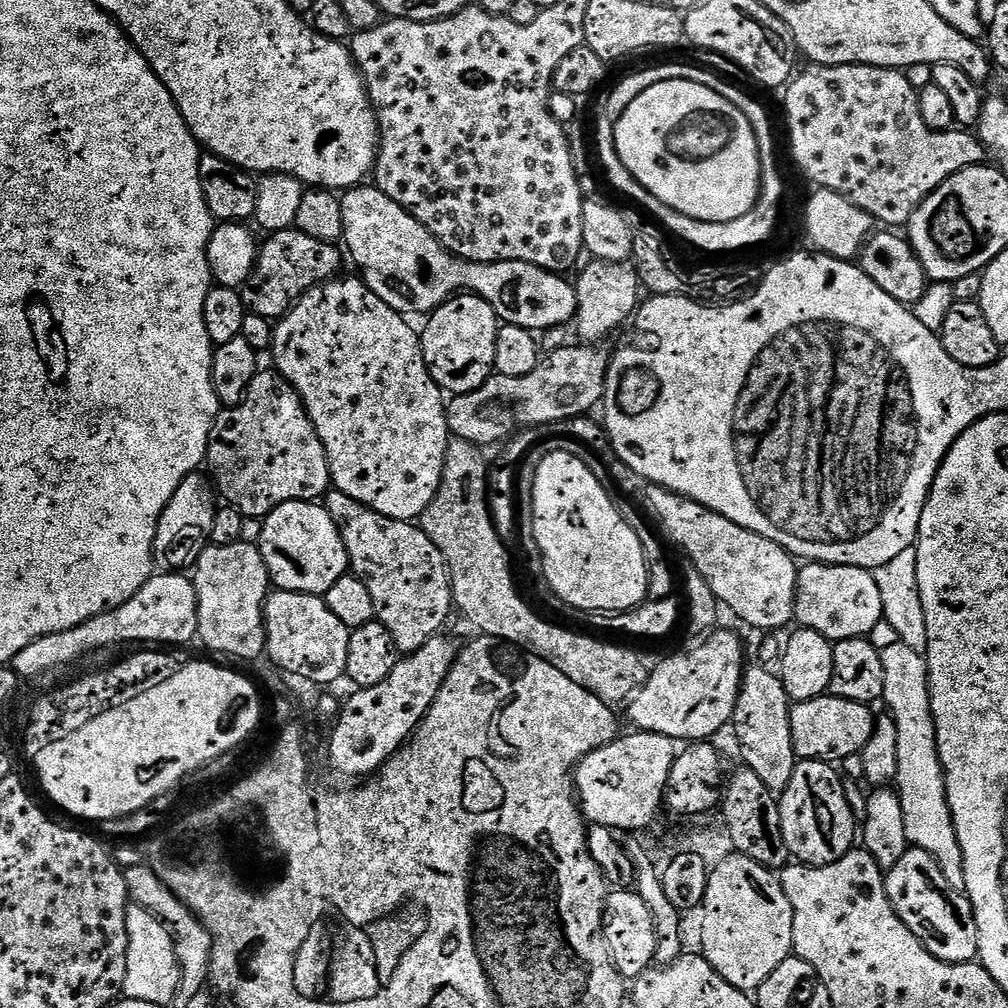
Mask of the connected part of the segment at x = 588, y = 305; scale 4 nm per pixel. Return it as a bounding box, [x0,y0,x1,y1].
[574,259,642,342]

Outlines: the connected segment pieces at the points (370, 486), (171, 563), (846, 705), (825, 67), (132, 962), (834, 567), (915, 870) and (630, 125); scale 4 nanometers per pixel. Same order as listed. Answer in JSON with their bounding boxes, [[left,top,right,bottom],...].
[[270,274,450,522],[152,472,218,573],[790,694,877,762],[783,64,986,230],[123,907,181,1006],[795,562,884,640],[884,847,979,964],[614,78,760,222]]

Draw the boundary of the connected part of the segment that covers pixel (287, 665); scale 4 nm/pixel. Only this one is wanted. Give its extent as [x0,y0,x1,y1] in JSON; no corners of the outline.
[264,591,352,684]

